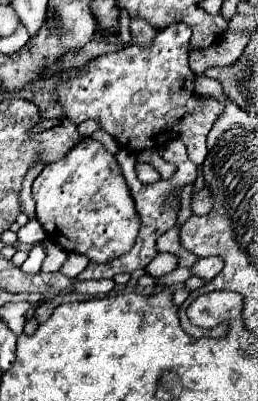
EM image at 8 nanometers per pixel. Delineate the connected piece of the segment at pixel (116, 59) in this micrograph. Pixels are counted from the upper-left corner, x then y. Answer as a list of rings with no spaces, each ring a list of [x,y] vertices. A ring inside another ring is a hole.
[[[179,22],[179,24],[171,24],[169,28],[157,32],[155,40],[149,46],[127,46],[125,50],[121,50],[117,54],[105,54],[105,56],[91,60],[89,66],[85,68],[85,72],[81,72],[77,78],[61,82],[55,88],[59,100],[65,106],[65,116],[75,124],[79,124],[87,118],[99,120],[105,132],[109,132],[121,146],[125,146],[133,152],[159,148],[165,142],[165,138],[181,138],[187,144],[189,158],[197,166],[201,166],[207,156],[205,138],[207,138],[217,114],[221,114],[223,104],[213,98],[203,98],[203,96],[195,94],[195,90],[193,90],[195,74],[191,72],[189,60],[187,60],[189,58],[189,38],[191,38],[189,26]]]

